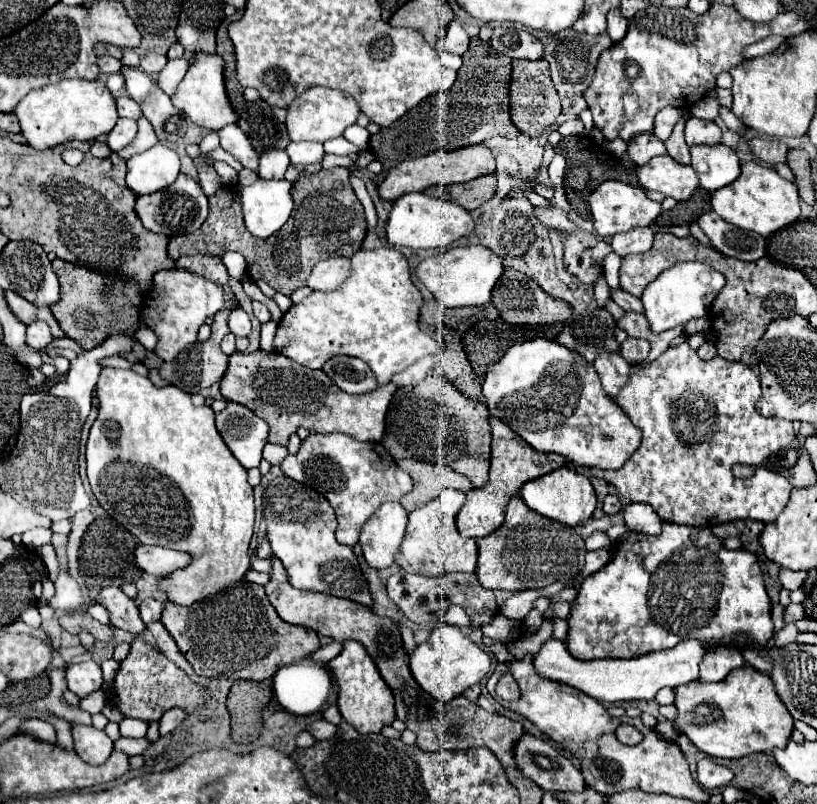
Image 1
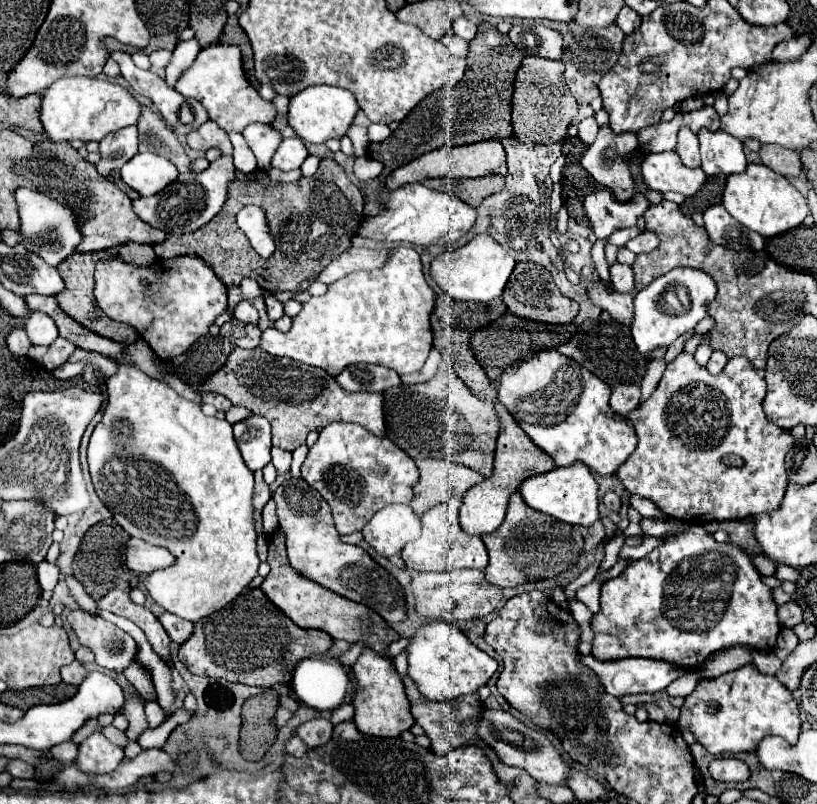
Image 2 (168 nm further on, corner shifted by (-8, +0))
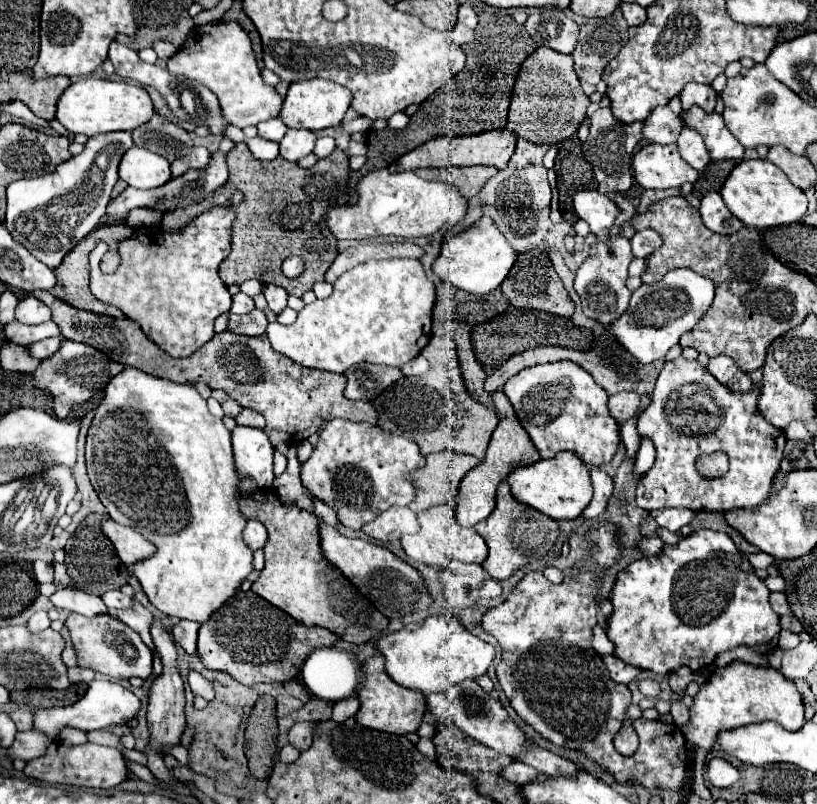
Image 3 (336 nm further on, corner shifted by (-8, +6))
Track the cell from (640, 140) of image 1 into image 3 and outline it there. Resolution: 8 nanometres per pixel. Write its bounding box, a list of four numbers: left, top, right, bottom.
[680,83,718,113]

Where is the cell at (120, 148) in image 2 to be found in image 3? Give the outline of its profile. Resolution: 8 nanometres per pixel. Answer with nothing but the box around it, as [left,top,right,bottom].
[4,131,132,269]

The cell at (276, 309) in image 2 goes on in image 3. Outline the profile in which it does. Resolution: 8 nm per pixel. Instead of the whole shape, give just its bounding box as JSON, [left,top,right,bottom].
[262,285,288,315]

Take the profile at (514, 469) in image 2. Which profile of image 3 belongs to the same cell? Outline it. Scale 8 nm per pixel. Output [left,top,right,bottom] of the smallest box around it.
[456,389,540,527]

